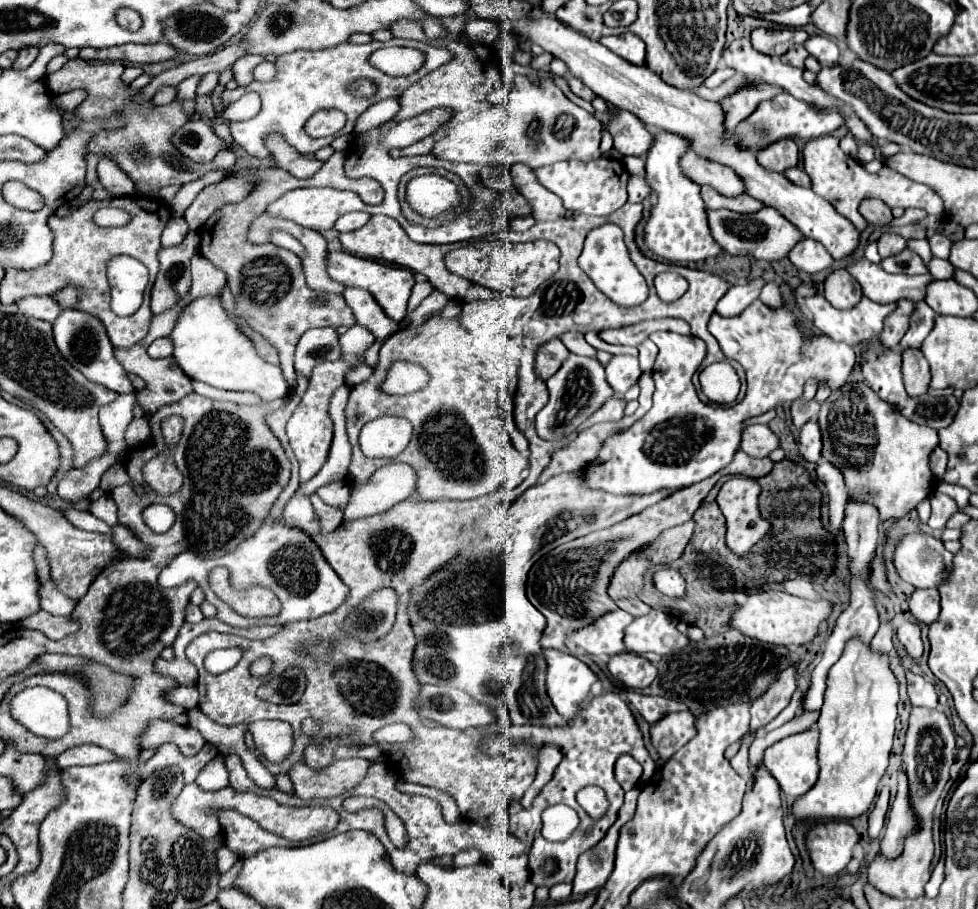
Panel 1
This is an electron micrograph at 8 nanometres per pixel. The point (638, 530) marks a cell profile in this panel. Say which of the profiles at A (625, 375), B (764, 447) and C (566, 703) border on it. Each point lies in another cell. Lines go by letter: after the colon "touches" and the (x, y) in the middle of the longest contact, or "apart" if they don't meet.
A: apart
B: touches (752, 456)
C: touches (554, 649)

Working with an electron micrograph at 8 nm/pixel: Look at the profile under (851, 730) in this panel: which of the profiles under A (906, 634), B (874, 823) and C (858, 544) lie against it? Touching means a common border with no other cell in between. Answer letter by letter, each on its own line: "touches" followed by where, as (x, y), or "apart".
A: apart
B: touches (872, 803)
C: touches (835, 662)

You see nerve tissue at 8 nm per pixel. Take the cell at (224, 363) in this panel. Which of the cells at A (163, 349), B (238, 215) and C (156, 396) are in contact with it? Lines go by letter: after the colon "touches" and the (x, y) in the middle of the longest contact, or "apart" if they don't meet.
A: touches (173, 344)
B: touches (284, 377)
C: touches (182, 369)

